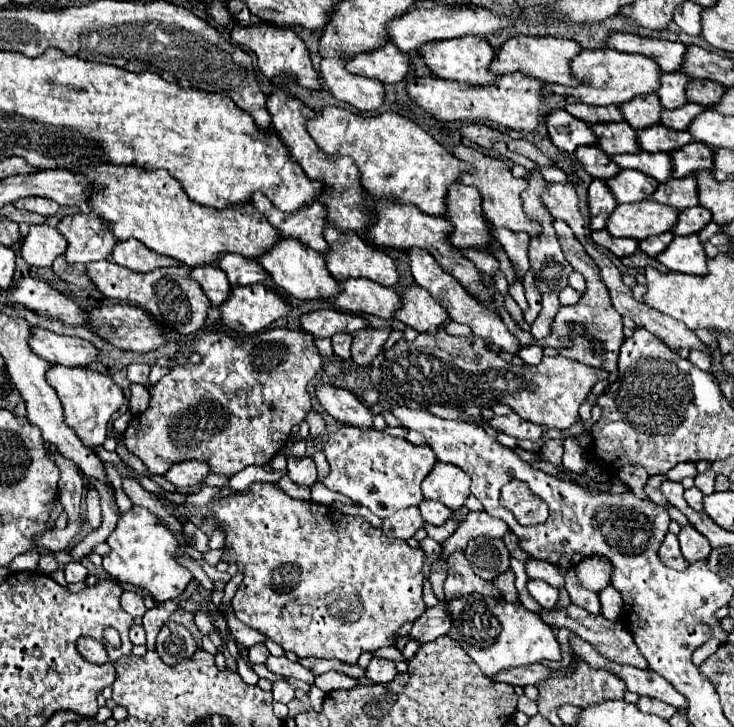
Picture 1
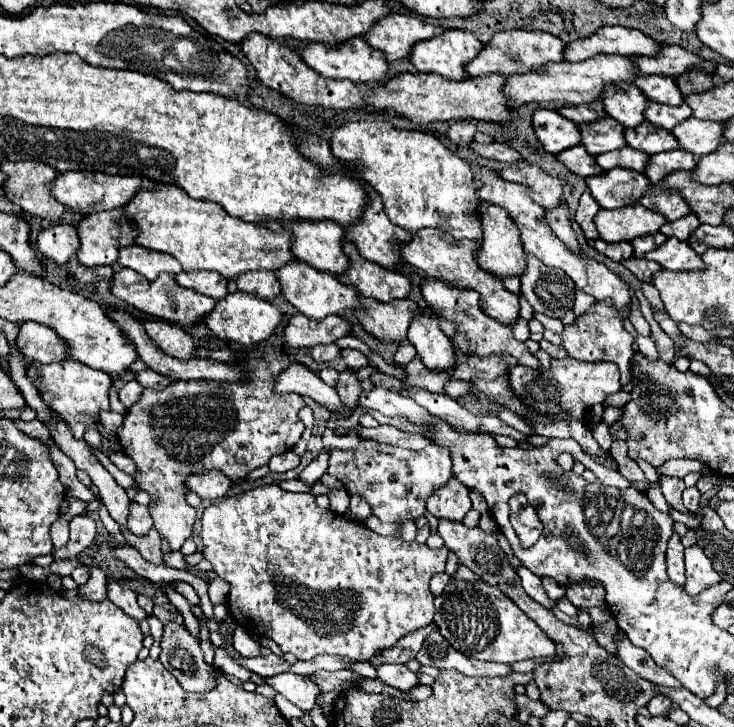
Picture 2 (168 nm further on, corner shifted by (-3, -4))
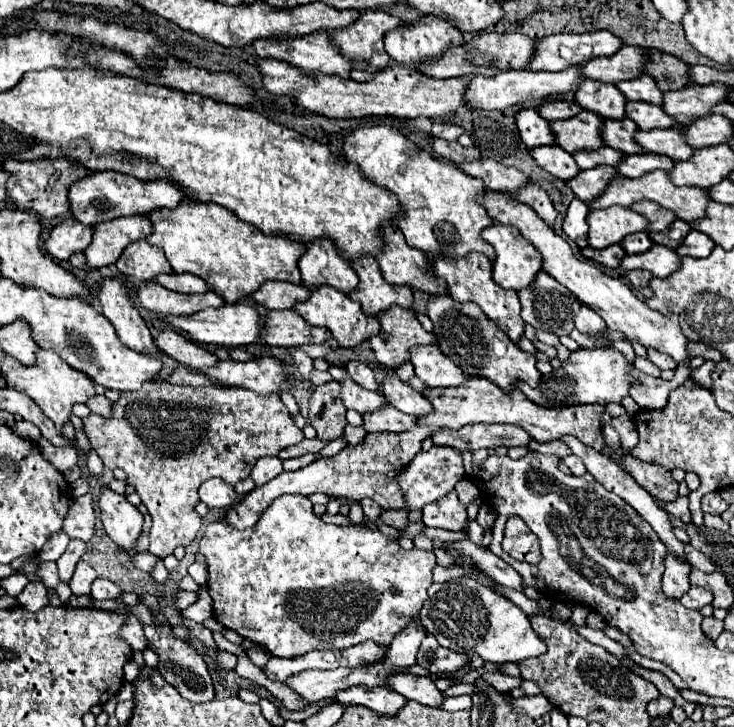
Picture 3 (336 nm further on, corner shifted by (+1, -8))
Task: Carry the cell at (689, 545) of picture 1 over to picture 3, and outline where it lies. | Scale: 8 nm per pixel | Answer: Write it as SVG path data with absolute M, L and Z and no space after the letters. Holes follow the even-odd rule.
M692 585L684 595L682 595L682 603L690 609L700 609L708 603L712 603L712 591L708 591L706 587L700 587L700 585Z

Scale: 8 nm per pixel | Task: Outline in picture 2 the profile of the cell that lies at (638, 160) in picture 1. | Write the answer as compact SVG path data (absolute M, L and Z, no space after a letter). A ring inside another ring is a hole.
M624 147L612 153L602 153L600 157L594 157L594 161L604 169L614 169L614 167L626 167L626 169L634 169L634 171L644 171L646 163L648 163L648 155L640 153L638 149L632 147Z

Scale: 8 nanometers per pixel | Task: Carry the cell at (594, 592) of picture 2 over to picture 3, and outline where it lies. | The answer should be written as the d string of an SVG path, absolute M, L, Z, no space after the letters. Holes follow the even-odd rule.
M574 605L572 607L572 621L576 623L576 625L586 625L586 617L590 615L590 607L586 607L586 605Z

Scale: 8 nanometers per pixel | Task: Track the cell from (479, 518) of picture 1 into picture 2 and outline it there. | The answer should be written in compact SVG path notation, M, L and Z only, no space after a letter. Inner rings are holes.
M262 485L256 489L250 489L242 495L236 497L226 497L224 501L216 501L210 507L204 509L202 515L202 555L214 565L216 575L220 575L224 581L230 583L230 593L228 593L228 611L234 617L234 621L244 627L248 633L254 635L266 635L270 637L284 653L296 655L296 659L312 659L316 655L338 655L338 657L348 657L352 661L370 661L370 657L378 649L386 649L396 645L400 637L406 633L412 633L416 629L422 629L424 625L432 623L434 617L434 595L430 593L430 579L436 573L444 571L448 549L430 549L428 545L420 545L416 541L400 541L398 537L382 537L376 535L372 529L358 521L350 521L344 515L338 515L330 509L320 509L316 505L314 495L310 493L290 493L280 489L278 485Z

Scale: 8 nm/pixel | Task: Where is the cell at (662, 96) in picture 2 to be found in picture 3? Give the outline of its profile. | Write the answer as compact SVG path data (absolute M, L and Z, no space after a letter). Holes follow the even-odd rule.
M640 75L632 81L624 81L624 83L620 83L618 89L622 89L622 93L632 101L646 101L652 105L664 103L662 91L658 89L656 81L652 81L652 77L648 77L648 75Z

